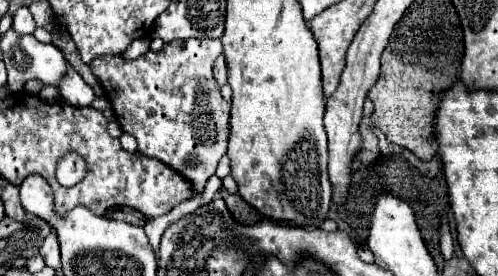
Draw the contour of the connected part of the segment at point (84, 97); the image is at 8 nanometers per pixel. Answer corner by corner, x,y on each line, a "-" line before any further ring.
68,66
68,78
60,82
60,96
72,106
90,106
94,100
94,90
82,80
82,76

